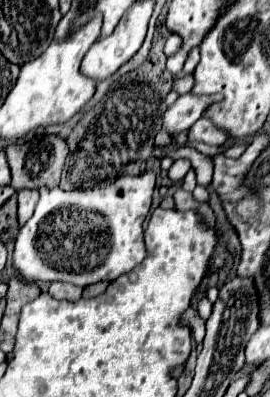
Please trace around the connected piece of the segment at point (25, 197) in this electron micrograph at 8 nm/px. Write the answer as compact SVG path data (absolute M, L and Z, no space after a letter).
M19 190L19 196L17 196L17 200L19 200L19 210L17 210L19 226L23 226L33 216L37 198L39 198L39 190Z

